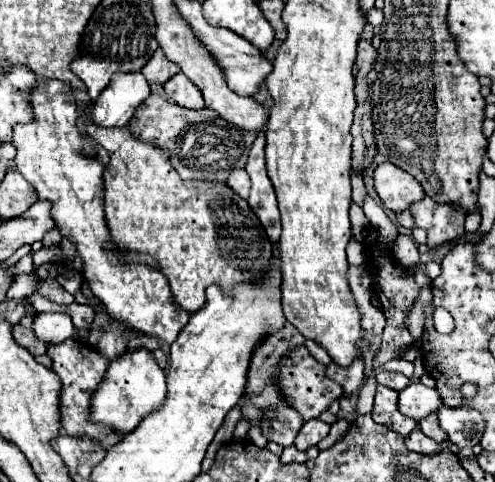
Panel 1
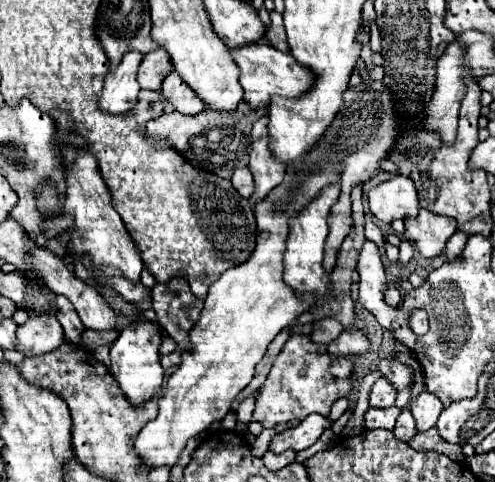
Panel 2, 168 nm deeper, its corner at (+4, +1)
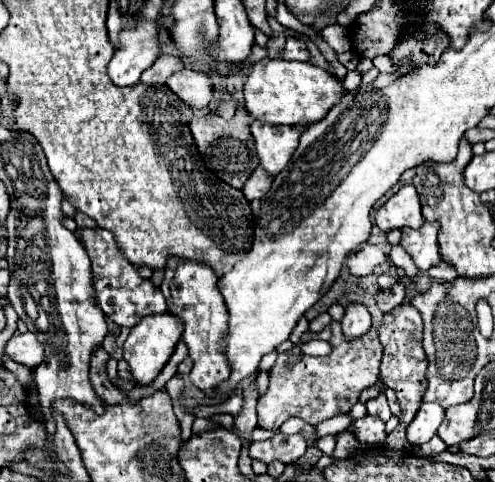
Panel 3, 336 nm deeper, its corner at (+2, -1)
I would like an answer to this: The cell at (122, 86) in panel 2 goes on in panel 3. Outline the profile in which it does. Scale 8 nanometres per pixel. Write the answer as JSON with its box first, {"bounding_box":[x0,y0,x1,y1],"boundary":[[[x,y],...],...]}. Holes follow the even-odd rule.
{"bounding_box":[108,22,160,86],"boundary":[[[138,22],[136,26],[122,28],[120,32],[120,44],[114,50],[114,56],[108,64],[108,76],[114,84],[126,86],[126,84],[138,84],[140,74],[148,70],[156,58],[160,56],[160,44],[158,44],[158,26],[154,22]]]}

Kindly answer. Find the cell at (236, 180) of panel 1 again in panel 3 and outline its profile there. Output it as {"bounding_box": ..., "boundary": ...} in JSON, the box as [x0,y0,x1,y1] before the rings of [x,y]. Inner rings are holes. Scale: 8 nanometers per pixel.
{"bounding_box":[244,166,272,202],"boundary":[[[258,166],[256,170],[254,170],[254,174],[250,176],[250,180],[246,182],[246,186],[244,186],[244,196],[252,202],[252,200],[256,200],[256,198],[262,198],[264,194],[266,194],[266,190],[270,190],[270,184],[272,184],[272,178],[270,178],[270,174],[266,174],[266,170],[262,168],[262,166]]]}

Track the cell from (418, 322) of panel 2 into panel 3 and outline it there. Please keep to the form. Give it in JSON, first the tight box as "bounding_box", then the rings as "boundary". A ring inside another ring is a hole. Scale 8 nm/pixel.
{"bounding_box":[378,300,426,426],"boundary":[[[404,300],[398,308],[394,308],[392,312],[384,314],[382,326],[378,330],[380,334],[380,344],[384,346],[384,356],[382,356],[382,364],[380,364],[380,376],[382,382],[386,384],[386,388],[392,388],[398,396],[398,402],[402,406],[402,418],[400,422],[404,426],[410,424],[410,420],[414,420],[420,404],[422,404],[422,396],[426,392],[426,354],[422,348],[422,316],[420,312],[410,304],[410,300]]]}

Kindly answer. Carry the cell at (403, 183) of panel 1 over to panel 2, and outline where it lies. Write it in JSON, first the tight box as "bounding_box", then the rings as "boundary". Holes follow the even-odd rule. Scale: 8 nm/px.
{"bounding_box":[368,174,420,224],"boundary":[[[392,174],[390,180],[384,180],[378,186],[374,186],[368,192],[368,202],[370,212],[378,220],[388,224],[396,218],[416,216],[420,210],[414,182],[402,174]]]}

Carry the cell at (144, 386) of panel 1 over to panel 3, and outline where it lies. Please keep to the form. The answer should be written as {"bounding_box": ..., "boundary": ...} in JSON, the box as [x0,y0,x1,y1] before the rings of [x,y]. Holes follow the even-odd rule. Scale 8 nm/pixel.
{"bounding_box":[124,312,182,384],"boundary":[[[170,312],[146,316],[130,330],[128,340],[124,342],[124,360],[130,364],[132,376],[136,378],[138,384],[150,384],[160,374],[160,370],[172,356],[180,338],[182,338],[182,322],[174,320],[174,316],[170,316]]]}

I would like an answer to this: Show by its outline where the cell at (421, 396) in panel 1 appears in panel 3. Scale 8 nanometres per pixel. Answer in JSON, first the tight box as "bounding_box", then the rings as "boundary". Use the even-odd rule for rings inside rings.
{"bounding_box":[406,402,444,446],"boundary":[[[422,402],[422,406],[418,408],[414,420],[406,428],[406,440],[412,446],[420,446],[420,444],[428,442],[436,434],[442,420],[444,420],[444,408],[440,404]]]}

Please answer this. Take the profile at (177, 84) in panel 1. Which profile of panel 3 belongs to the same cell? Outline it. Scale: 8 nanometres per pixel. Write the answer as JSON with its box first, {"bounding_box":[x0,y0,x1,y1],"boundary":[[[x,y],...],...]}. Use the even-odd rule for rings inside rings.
{"bounding_box":[166,68,214,110],"boundary":[[[184,68],[176,74],[172,74],[166,84],[174,94],[178,94],[194,110],[206,108],[212,102],[214,84],[212,84],[210,76],[206,76],[206,72],[202,72],[202,70]]]}

